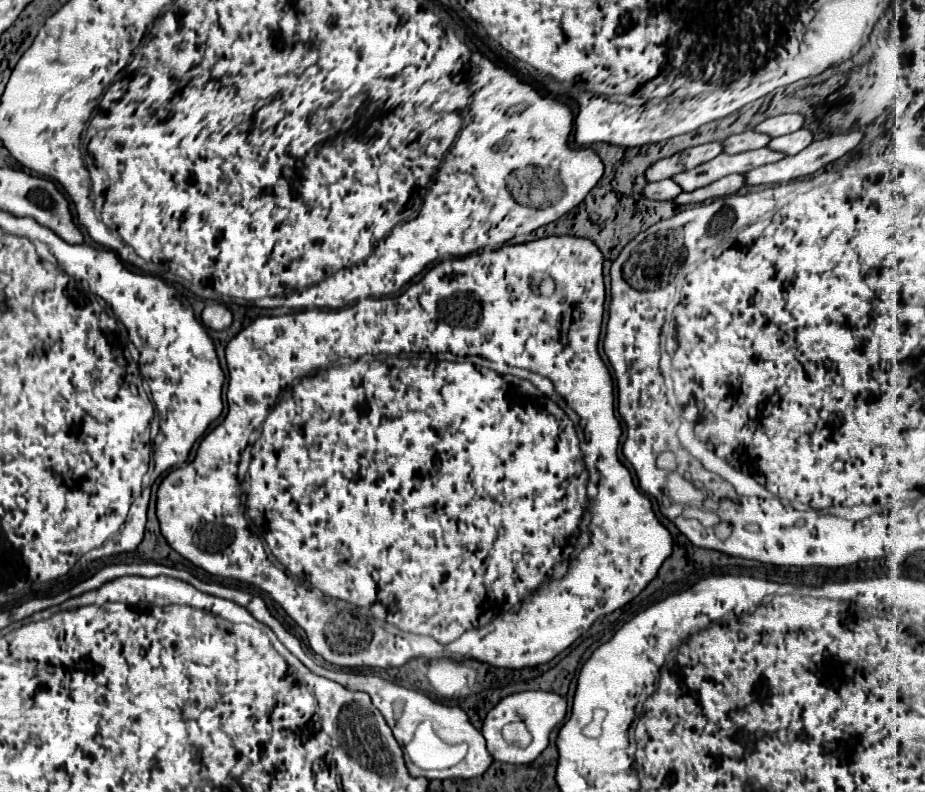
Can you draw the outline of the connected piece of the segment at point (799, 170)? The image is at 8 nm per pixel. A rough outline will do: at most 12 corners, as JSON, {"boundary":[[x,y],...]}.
{"boundary":[[864,132],[816,140],[746,174],[750,186],[792,182],[854,150]]}

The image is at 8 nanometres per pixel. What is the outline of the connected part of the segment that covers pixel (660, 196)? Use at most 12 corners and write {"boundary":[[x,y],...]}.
{"boundary":[[674,180],[648,184],[644,196],[650,200],[674,200],[682,188]]}

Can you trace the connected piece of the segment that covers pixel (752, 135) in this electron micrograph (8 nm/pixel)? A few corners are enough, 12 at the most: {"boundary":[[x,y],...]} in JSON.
{"boundary":[[748,130],[728,136],[726,154],[768,146],[770,136]]}

